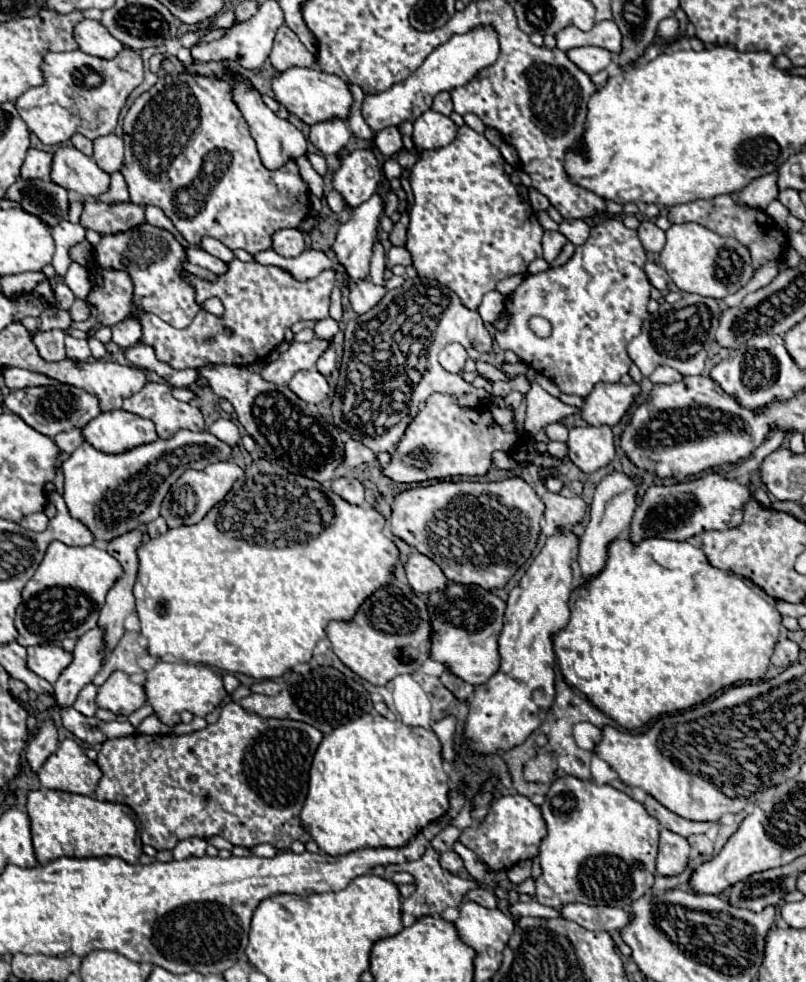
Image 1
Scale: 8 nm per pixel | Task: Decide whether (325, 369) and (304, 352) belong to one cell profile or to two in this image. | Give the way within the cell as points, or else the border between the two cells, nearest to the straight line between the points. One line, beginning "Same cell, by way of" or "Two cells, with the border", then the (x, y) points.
Two cells, with the border (315, 368), (316, 363), (320, 358), (320, 355), (322, 355), (322, 353), (326, 351), (326, 349), (330, 346)

